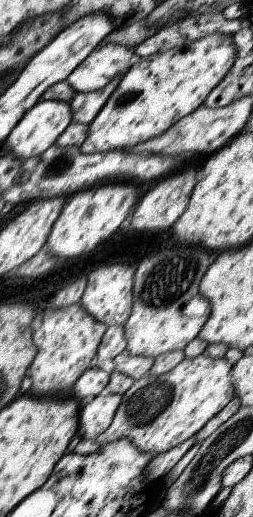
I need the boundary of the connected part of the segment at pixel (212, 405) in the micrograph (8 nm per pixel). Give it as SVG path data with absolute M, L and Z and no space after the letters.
M200 354L195 358L182 359L182 362L178 363L170 372L166 374L158 375L155 379L152 377L142 378L141 380L134 381L134 384L122 395L121 405L118 407L116 414L114 415L112 424L102 433L99 434L94 441L98 444L105 442L110 442L122 437L129 438L141 451L146 451L149 453L165 453L171 448L178 446L181 442L188 440L192 435L196 435L197 432L217 413L220 412L235 396L235 388L233 385L233 378L231 375L232 365L228 363L225 357L222 358L212 358L208 354Z

